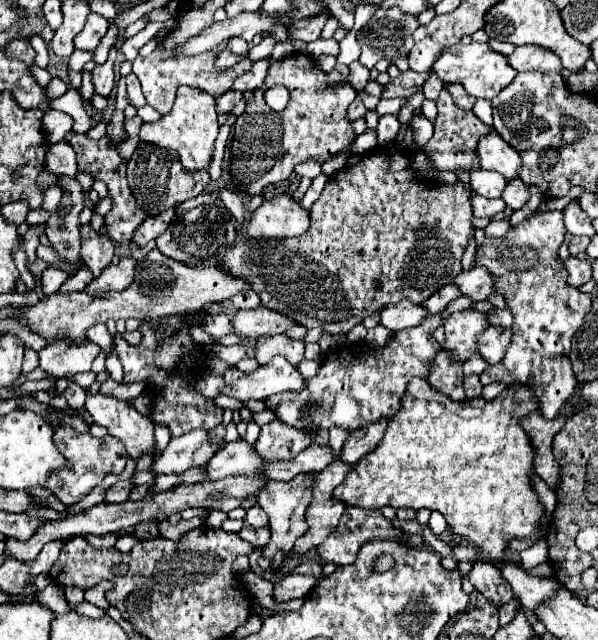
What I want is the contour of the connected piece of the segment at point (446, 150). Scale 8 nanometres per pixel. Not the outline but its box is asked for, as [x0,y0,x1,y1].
[423,89,493,173]

